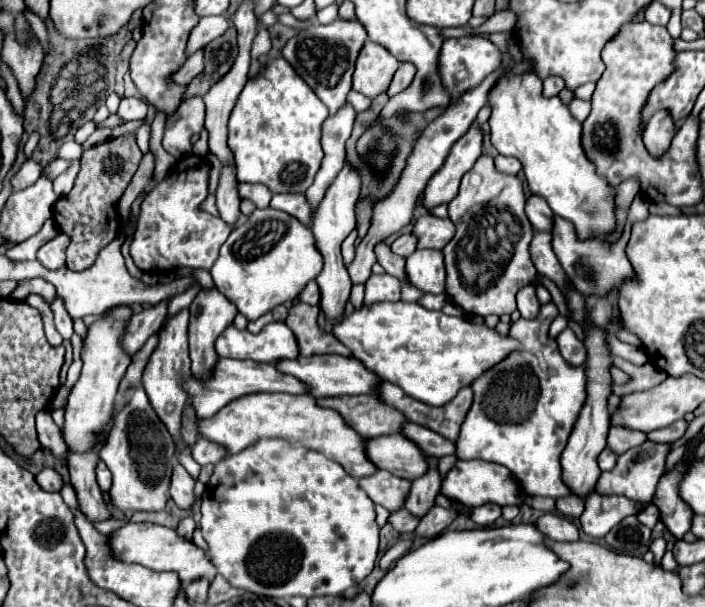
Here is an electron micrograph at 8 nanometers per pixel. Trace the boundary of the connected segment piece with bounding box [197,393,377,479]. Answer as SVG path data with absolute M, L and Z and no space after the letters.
M251 393L247 397L239 397L237 401L231 401L229 405L225 405L221 411L217 411L213 417L209 419L197 419L197 433L201 437L205 437L207 441L213 441L217 445L221 445L227 453L239 453L241 449L253 445L259 439L283 439L293 447L305 447L305 449L313 449L323 453L325 457L337 461L351 477L361 479L371 475L373 471L377 471L377 467L373 467L367 457L365 457L365 443L363 437L357 435L355 429L349 429L349 425L345 425L345 421L341 419L341 415L333 409L323 409L319 407L313 397L309 395L299 395L293 397L289 393Z

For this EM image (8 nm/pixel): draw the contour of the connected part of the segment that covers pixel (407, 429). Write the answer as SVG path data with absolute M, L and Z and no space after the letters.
M405 423L401 427L401 433L409 441L413 441L425 455L435 455L435 457L455 455L455 443L445 441L445 437L437 437L437 433L433 433L431 429L425 429L417 423Z

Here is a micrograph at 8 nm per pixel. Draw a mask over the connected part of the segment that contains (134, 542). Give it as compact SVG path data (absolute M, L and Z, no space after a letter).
M125 523L109 535L109 549L111 555L123 563L139 563L153 571L173 571L179 575L183 585L199 577L207 577L211 581L211 577L217 573L209 557L197 545L179 537L177 531L155 523Z

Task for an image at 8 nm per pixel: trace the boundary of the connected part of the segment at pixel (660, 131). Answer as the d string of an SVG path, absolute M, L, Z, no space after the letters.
M661 111L661 113L655 113L645 125L643 143L653 157L661 157L669 149L673 135L675 135L673 119L669 119L669 113Z

